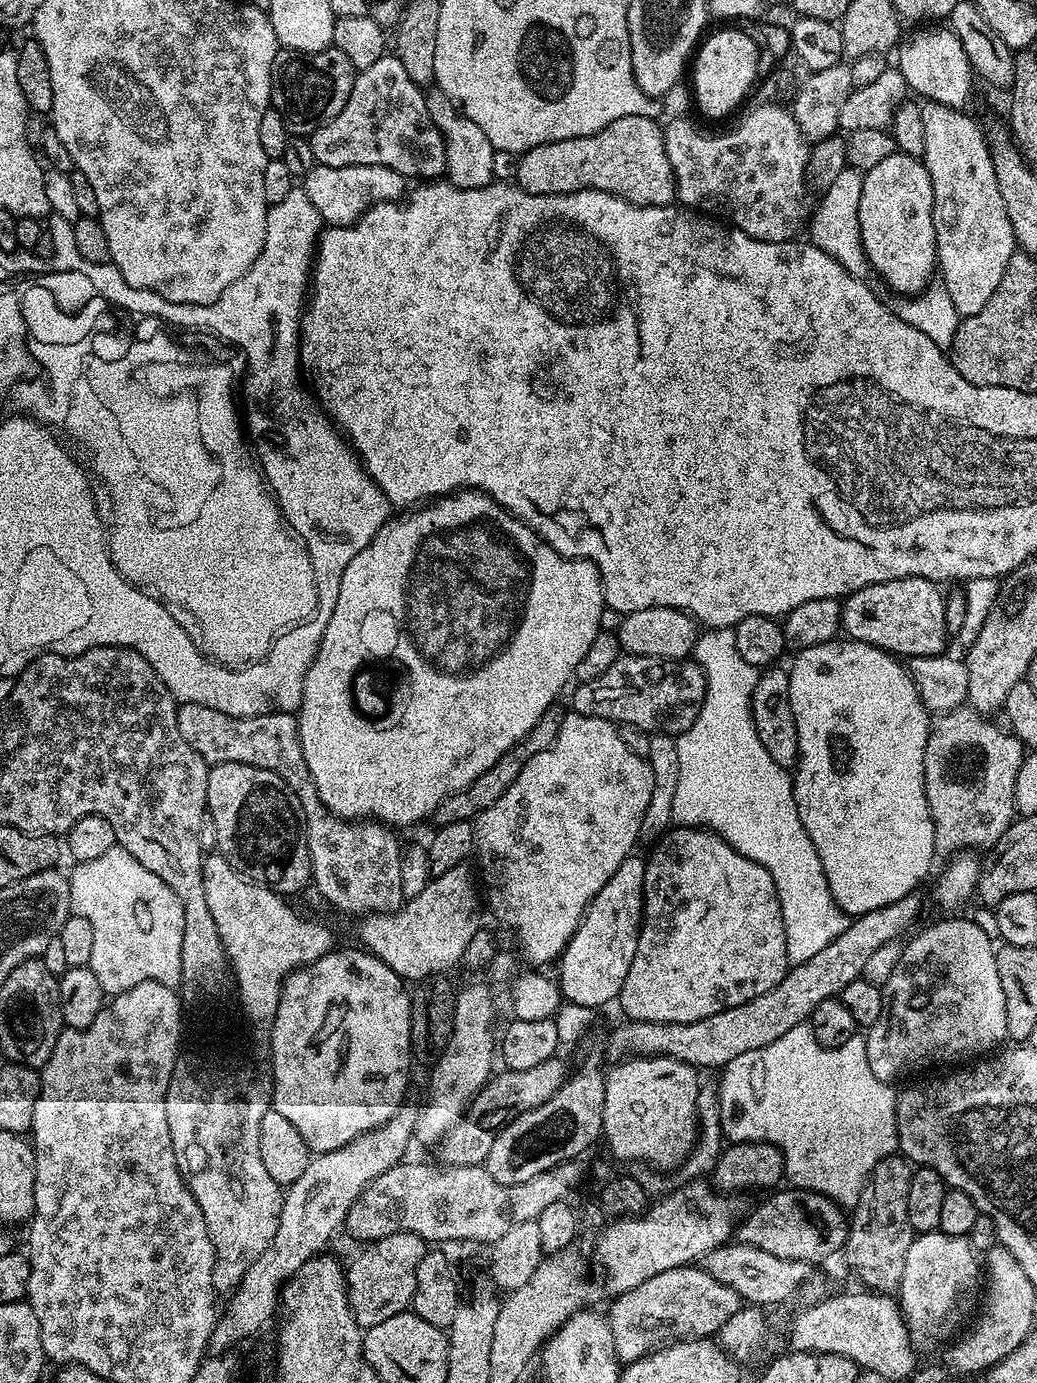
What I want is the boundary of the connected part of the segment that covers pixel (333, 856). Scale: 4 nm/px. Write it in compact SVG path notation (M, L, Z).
M180 704L176 713L182 738L209 766L242 762L281 776L304 821L312 863L311 883L314 888L316 884L326 903L355 918L373 912L395 912L403 905L402 844L396 841L397 833L375 818L349 822L325 808L302 758L300 725L293 713L273 710L259 716L231 716L197 704Z

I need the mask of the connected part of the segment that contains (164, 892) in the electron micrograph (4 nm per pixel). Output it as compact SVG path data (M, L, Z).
M119 846L90 862L79 862L68 876L71 911L94 926L94 950L88 967L109 996L117 996L138 982L180 983L182 970L182 902L138 858Z

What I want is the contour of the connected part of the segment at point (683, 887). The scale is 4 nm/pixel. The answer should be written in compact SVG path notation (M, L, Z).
M673 827L664 833L653 847L652 853L646 856L646 878L644 879L644 911L640 922L638 950L634 954L634 962L630 962L630 974L626 974L626 982L622 982L622 990L618 997L618 1005L625 1012L628 1020L642 1022L698 1022L710 1014L718 1014L727 1008L750 1002L758 998L766 990L774 990L778 982L788 973L790 967L786 954L786 930L780 913L778 894L774 886L774 878L758 862L750 862L742 854L738 854L723 838L707 828Z

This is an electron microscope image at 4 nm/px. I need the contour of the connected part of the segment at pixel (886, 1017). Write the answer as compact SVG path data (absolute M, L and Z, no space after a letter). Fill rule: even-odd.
M944 919L948 920L942 921L941 924L932 924L929 928L922 929L909 944L905 943L903 945L900 957L898 958L898 966L894 966L894 974L890 974L888 981L882 985L882 991L884 993L884 1015L880 1018L878 1028L878 1032L881 1032L880 1057L875 1057L872 1065L874 1078L896 1082L899 1076L904 1076L907 1072L920 1072L923 1068L930 1067L931 1064L956 1064L959 1060L969 1059L968 1061L971 1061L973 1058L983 1057L985 1054L999 1049L1001 1047L999 1044L1003 1042L1004 1035L1008 1032L1008 1000L1004 997L1003 986L1000 985L1003 983L1001 976L998 974L994 943L992 944L991 938L972 920Z

